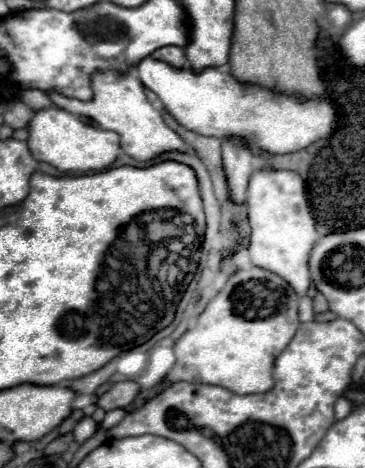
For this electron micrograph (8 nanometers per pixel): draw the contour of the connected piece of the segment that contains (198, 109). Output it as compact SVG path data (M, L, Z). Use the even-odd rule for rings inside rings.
M146 56L134 66L134 70L138 72L144 88L152 90L160 98L164 110L168 110L178 124L200 132L202 136L224 138L232 136L232 132L244 132L244 136L252 140L252 146L268 148L268 152L296 152L296 148L306 148L308 144L328 136L336 114L332 104L316 104L316 100L298 100L294 96L276 96L276 92L264 92L264 88L244 88L244 84L236 84L236 78L226 69L229 65L223 66L225 69L210 67L202 72L194 72L192 68L174 68L162 60Z

